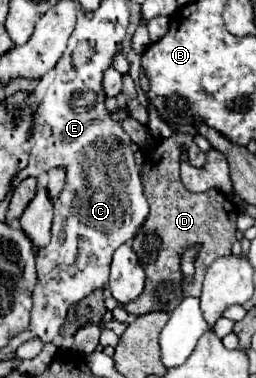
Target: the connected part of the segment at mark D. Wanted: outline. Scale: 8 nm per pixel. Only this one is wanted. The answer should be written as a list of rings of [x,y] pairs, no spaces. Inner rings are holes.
[[[180,132],[180,134],[172,134],[170,138],[164,138],[158,146],[150,148],[142,164],[140,176],[142,176],[144,196],[150,204],[150,214],[146,222],[140,226],[138,234],[134,236],[132,248],[138,254],[138,260],[146,272],[146,284],[136,300],[126,302],[122,306],[128,314],[134,316],[156,312],[156,310],[170,314],[186,296],[200,296],[202,280],[208,266],[214,260],[228,256],[232,244],[236,242],[238,208],[226,194],[220,194],[218,190],[208,190],[202,194],[192,194],[190,190],[186,190],[180,180],[182,154],[188,156],[188,162],[192,166],[200,168],[206,162],[204,152],[192,140],[192,134]],[[190,246],[198,246],[200,250],[194,260],[194,268],[196,268],[194,280],[186,284],[180,272],[180,260],[184,250],[188,250]]]

